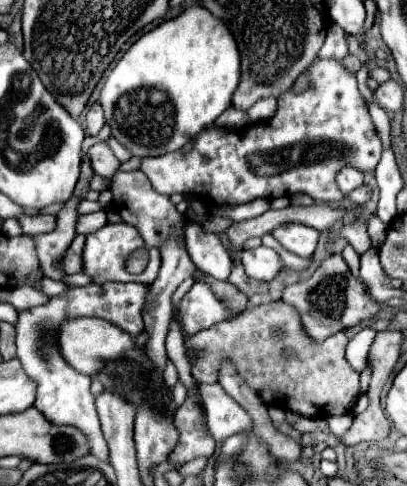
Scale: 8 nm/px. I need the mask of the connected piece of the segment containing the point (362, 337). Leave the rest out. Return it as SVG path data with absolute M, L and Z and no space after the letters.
M363 329L363 331L359 331L359 333L347 343L347 353L345 353L345 357L347 357L347 363L349 363L357 373L361 373L361 371L365 369L365 365L367 365L367 351L369 351L369 347L371 347L376 333L373 329Z

